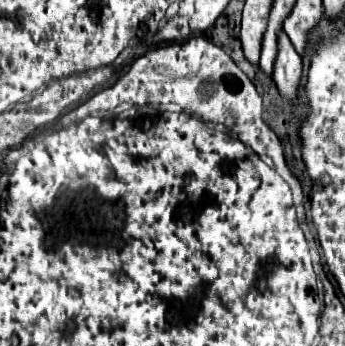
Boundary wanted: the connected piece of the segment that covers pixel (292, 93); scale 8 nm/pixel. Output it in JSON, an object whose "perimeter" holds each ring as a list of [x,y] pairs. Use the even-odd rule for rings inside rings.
{"perimeter":[[[280,31],[278,35],[278,55],[274,61],[272,77],[284,99],[296,99],[296,89],[302,77],[302,59],[284,31]]]}

